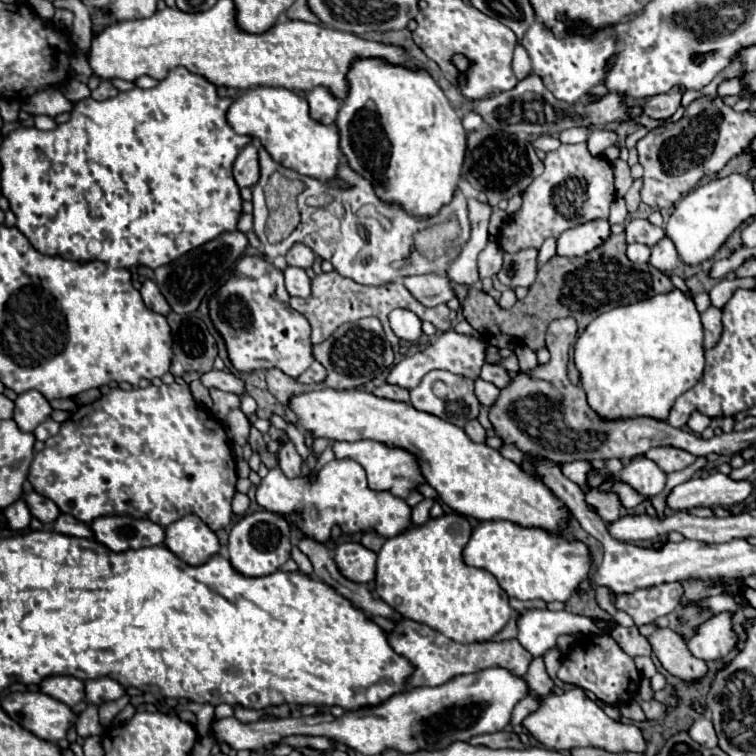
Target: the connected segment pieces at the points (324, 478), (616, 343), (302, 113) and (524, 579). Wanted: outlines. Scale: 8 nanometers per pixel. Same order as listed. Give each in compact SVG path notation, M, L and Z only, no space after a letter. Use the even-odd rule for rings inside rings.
M335 458L327 462L317 470L313 480L309 474L287 478L279 468L273 468L257 488L257 504L269 512L285 516L291 530L299 530L303 536L321 544L329 540L333 526L339 526L345 534L377 532L385 538L393 538L411 524L411 508L405 500L389 492L369 490L365 470L361 470L361 464L351 458ZM293 516L297 516L297 520L293 520Z
M681 290L655 296L629 306L617 306L605 314L599 314L575 344L575 366L581 372L581 386L587 394L591 410L605 420L617 418L657 418L667 420L673 402L693 388L703 374L703 326L699 312Z
M257 86L245 94L233 98L227 110L227 122L237 134L259 140L275 162L285 168L293 168L303 176L329 180L337 184L335 172L341 162L339 152L339 130L335 124L323 126L309 118L307 100L287 88Z
M507 520L481 522L463 548L467 566L491 572L507 596L517 600L541 598L545 602L565 602L587 578L591 556L585 544L569 538L557 538L539 528L523 528Z

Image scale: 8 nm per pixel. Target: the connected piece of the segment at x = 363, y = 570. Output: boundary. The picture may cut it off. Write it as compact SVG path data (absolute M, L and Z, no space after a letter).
M343 542L335 550L335 562L339 572L357 584L367 584L375 578L377 554L357 542Z

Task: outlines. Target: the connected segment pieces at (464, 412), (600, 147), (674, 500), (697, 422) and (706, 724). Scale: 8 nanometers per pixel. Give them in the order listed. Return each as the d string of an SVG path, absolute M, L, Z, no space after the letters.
M433 370L423 376L423 380L417 388L411 390L411 404L417 410L435 414L435 416L443 418L445 422L463 428L465 422L475 420L479 416L479 408L481 408L481 404L477 402L477 396L473 394L473 382L475 380L465 378L465 376L457 376L447 370Z
M595 128L587 140L589 144L589 152L599 156L603 154L609 146L615 146L617 144L617 134L615 132L609 132L609 130L603 130L603 128Z
M715 472L709 478L695 476L689 482L675 486L667 496L667 508L679 512L697 506L705 506L705 508L733 506L745 502L753 494L755 490L749 482L745 480L735 482L729 476Z
M693 412L691 418L689 418L689 422L687 422L687 426L689 426L693 432L697 432L697 434L701 434L709 424L711 424L711 418L707 418L707 416L701 414L701 412Z
M699 718L693 722L693 726L689 728L689 736L705 746L705 748L715 748L717 746L717 736L715 736L715 730L713 730L713 724L709 718Z

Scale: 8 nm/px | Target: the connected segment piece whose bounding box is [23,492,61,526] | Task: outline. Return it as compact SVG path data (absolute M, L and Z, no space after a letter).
M29 492L23 498L25 498L25 504L29 506L29 512L47 526L61 514L59 508L55 506L55 502L51 502L49 498L45 498L45 496L37 494L37 492Z

